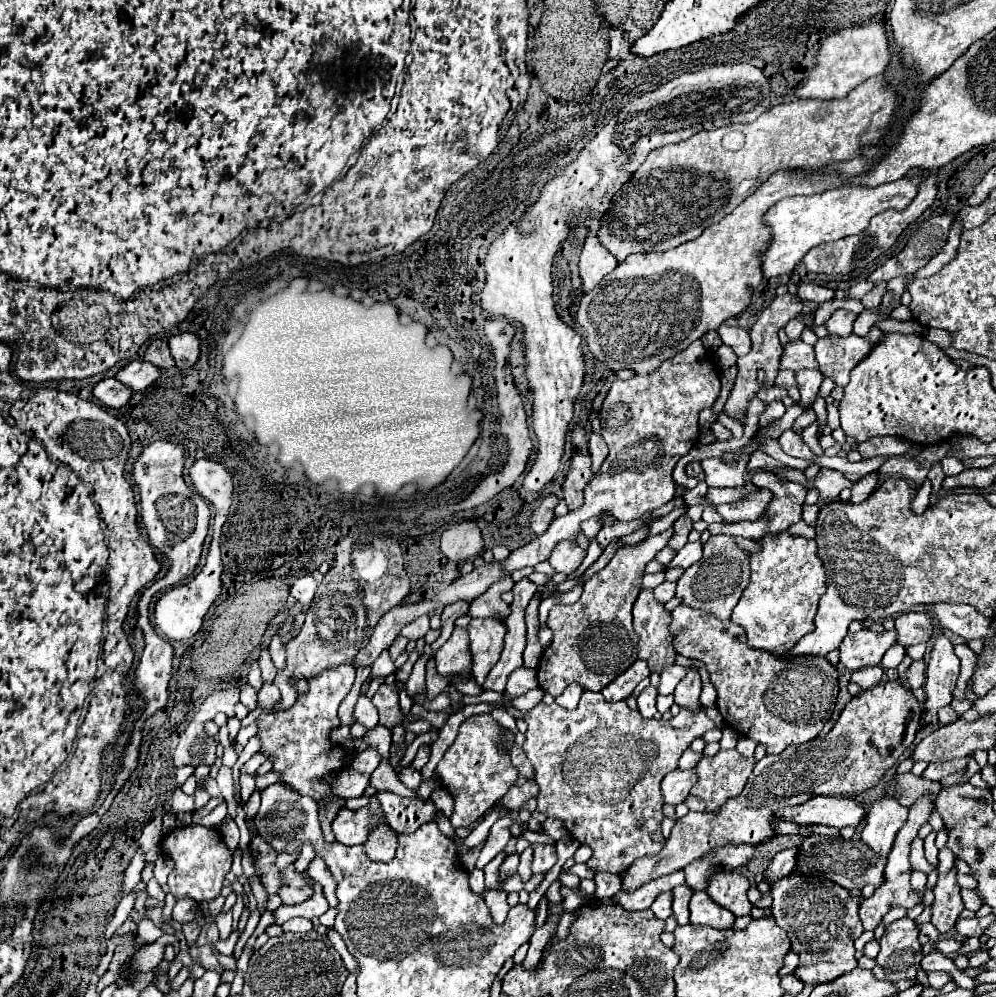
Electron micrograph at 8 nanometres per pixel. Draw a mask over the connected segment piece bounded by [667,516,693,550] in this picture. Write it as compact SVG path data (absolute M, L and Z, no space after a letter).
M681 516L681 518L677 518L675 522L673 522L673 540L669 540L669 548L671 550L681 550L683 546L685 546L685 542L687 542L687 534L689 534L689 530L691 530L691 520L687 518L687 516Z

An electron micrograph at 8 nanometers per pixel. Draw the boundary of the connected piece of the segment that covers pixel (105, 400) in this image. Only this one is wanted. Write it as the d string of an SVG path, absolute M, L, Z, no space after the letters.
M103 378L93 386L93 398L99 400L99 404L107 406L107 408L125 406L129 402L131 394L133 394L133 390L115 378Z

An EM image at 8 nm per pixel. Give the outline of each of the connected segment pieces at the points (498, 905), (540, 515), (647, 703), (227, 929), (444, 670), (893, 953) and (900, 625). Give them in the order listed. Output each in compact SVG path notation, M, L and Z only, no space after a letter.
M485 888L485 892L483 892L483 900L485 900L487 908L491 910L493 922L495 922L495 924L501 924L501 922L507 918L507 912L509 912L509 904L507 904L507 892Z
M547 496L539 502L539 506L533 510L531 518L529 518L529 530L533 534L543 534L549 526L549 522L553 520L553 508L557 504L557 498L555 496Z
M647 686L639 698L637 698L637 710L641 712L643 718L653 718L657 708L655 708L655 698L657 698L657 690L653 686Z
M229 911L225 914L219 914L215 917L215 920L217 920L217 926L219 926L219 934L221 934L221 940L229 938L229 934L233 932L232 912Z
M455 626L451 638L435 652L435 664L441 676L447 676L449 672L457 672L457 674L471 672L469 638L465 628Z
M901 918L887 926L881 938L881 952L875 958L887 974L887 980L913 980L921 962L921 944L917 942L919 930L913 920Z
M905 612L901 616L895 616L893 622L897 630L897 642L905 648L919 642L927 642L931 638L931 616L925 612Z

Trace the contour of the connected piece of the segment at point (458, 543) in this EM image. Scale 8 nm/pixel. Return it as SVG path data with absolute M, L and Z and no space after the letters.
M465 520L459 524L451 524L441 534L441 552L449 560L473 560L483 550L481 530L475 520Z

